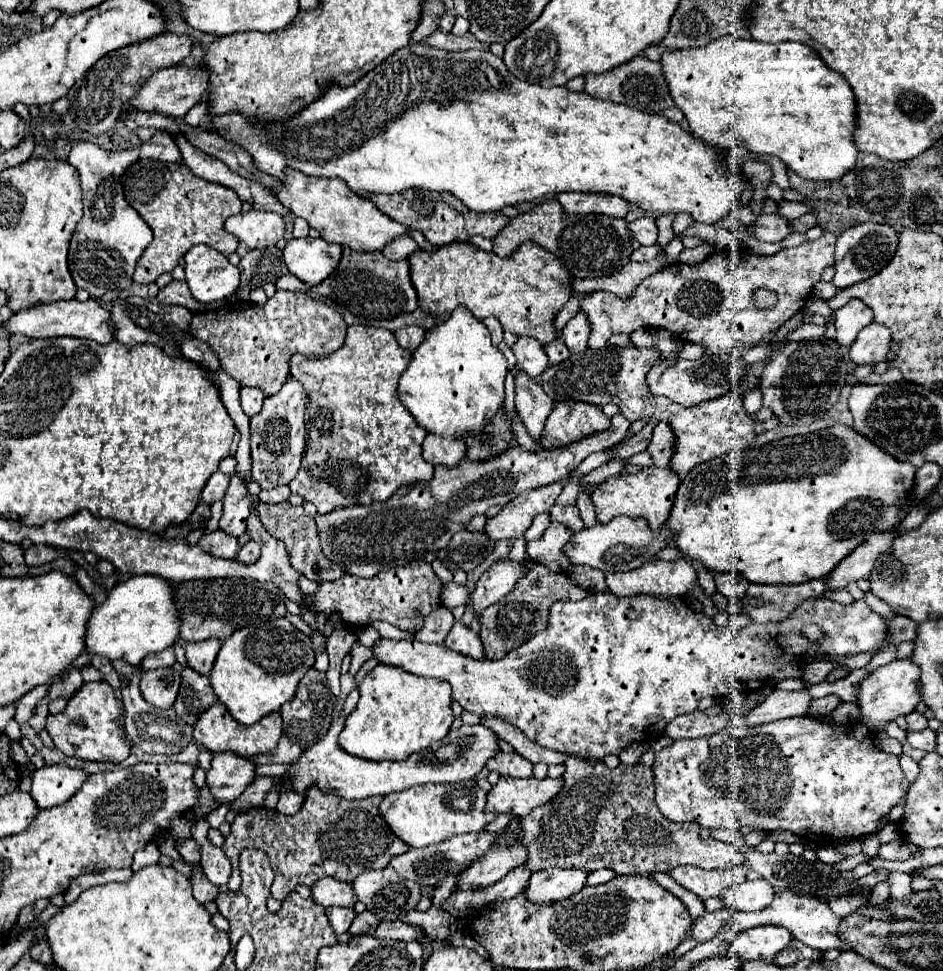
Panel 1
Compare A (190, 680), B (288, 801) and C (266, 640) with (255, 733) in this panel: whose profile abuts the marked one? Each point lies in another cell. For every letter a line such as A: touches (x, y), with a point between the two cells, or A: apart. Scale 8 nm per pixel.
A: touches (204, 712)
B: apart
C: touches (240, 722)

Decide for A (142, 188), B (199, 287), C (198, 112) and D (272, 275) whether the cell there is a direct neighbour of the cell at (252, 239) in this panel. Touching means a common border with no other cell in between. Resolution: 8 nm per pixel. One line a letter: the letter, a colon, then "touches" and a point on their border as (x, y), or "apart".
A: touches (227, 230)
B: apart
C: apart
D: touches (263, 247)

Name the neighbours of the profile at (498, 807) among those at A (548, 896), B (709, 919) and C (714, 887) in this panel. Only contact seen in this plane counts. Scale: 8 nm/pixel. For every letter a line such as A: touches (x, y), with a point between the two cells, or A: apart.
A: apart
B: apart
C: apart

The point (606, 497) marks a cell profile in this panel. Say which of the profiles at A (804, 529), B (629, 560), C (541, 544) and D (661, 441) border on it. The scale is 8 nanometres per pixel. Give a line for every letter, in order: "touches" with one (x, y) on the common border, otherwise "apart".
A: touches (673, 500)
B: touches (634, 518)
C: apart
D: touches (661, 466)

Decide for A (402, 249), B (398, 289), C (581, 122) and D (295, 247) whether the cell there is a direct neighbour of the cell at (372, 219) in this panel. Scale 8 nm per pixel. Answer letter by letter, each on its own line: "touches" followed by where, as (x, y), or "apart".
A: touches (391, 240)
B: touches (361, 251)
C: touches (318, 177)
D: touches (330, 242)

